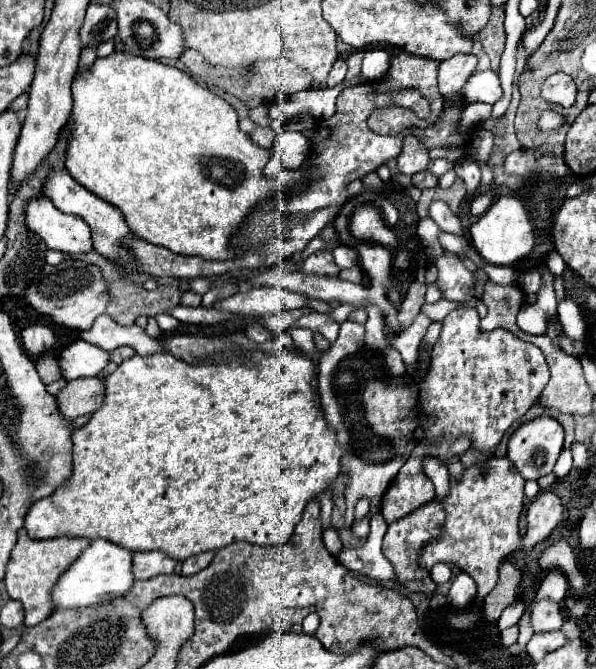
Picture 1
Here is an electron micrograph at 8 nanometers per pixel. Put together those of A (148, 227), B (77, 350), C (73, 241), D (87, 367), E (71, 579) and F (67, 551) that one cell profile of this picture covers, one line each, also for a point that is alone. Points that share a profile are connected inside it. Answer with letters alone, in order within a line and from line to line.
A
B D
C
E
F

